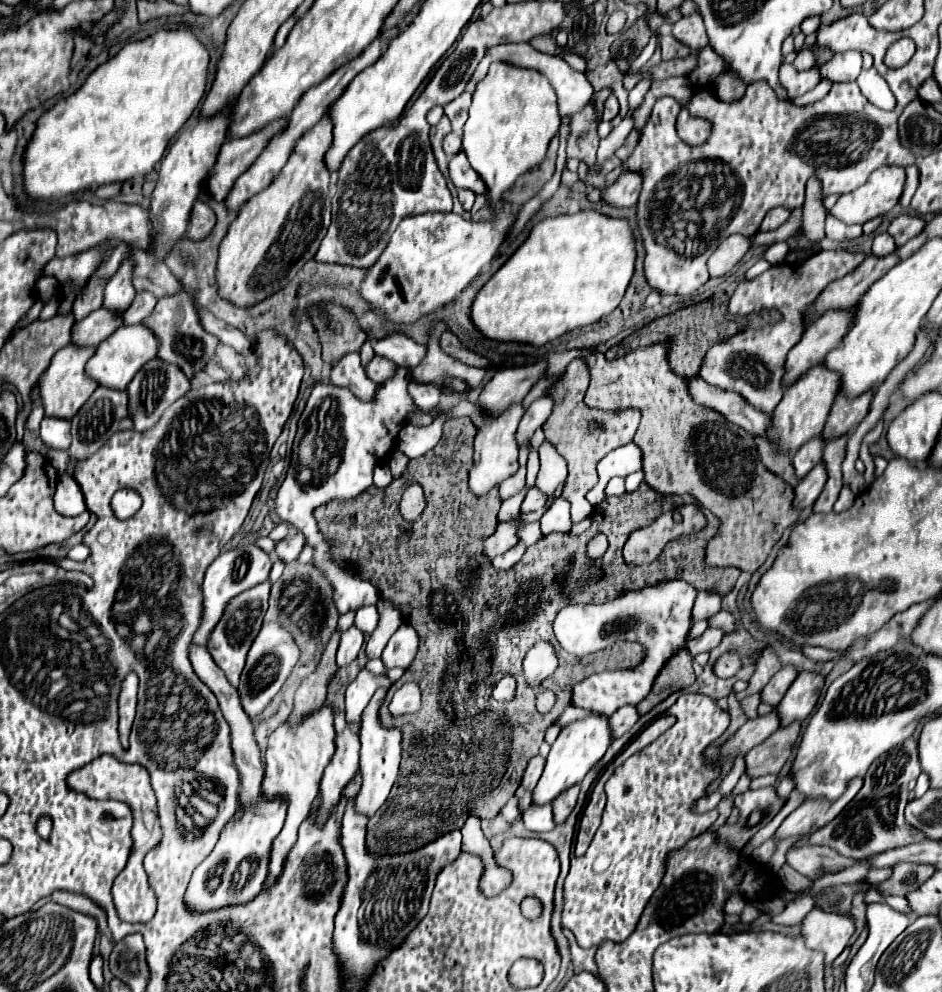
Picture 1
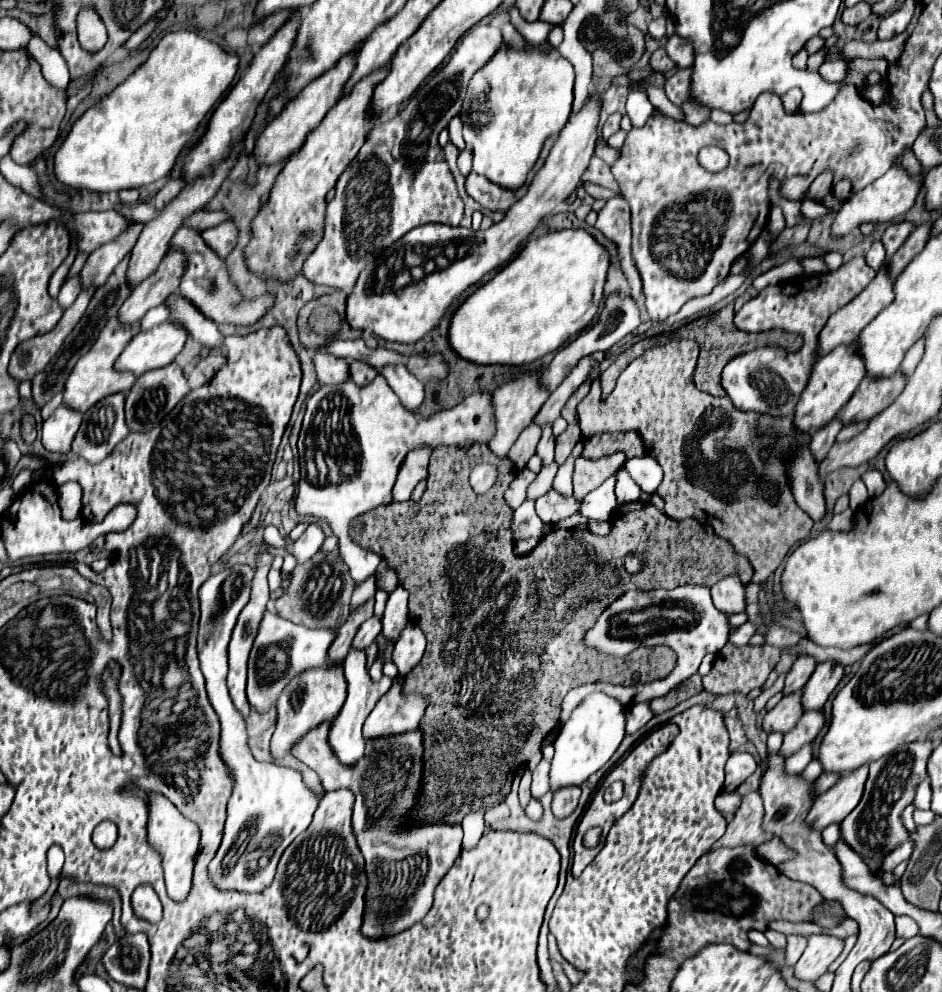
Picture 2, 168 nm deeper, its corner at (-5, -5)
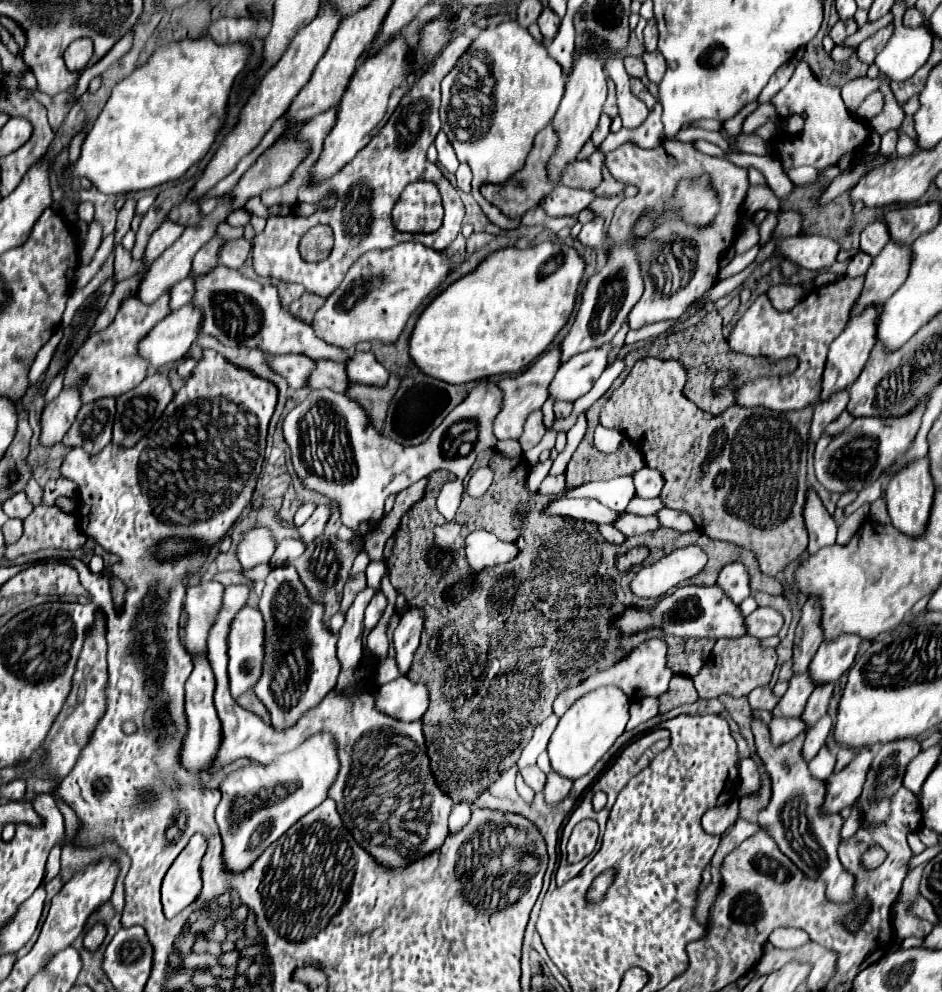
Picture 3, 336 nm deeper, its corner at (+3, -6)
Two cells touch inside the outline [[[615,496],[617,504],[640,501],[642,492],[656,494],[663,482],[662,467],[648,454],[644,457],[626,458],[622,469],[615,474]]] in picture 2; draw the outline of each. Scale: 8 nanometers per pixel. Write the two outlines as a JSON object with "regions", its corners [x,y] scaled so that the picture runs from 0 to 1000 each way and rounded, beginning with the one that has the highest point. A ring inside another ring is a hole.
{"regions":[[[[688,458],[684,461],[665,462],[660,472],[665,473],[674,486],[679,489],[682,496],[688,497],[689,500],[696,498],[700,489],[704,486],[703,471]]],[[[660,472],[653,478],[653,500],[655,508],[665,508],[679,505],[682,493],[670,481],[665,473]]]]}

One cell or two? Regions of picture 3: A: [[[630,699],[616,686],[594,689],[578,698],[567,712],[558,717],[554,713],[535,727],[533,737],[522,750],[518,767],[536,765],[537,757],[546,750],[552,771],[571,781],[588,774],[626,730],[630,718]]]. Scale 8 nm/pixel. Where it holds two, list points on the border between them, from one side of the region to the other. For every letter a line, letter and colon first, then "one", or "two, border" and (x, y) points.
A: two, border (560, 717), (548, 739), (546, 749)

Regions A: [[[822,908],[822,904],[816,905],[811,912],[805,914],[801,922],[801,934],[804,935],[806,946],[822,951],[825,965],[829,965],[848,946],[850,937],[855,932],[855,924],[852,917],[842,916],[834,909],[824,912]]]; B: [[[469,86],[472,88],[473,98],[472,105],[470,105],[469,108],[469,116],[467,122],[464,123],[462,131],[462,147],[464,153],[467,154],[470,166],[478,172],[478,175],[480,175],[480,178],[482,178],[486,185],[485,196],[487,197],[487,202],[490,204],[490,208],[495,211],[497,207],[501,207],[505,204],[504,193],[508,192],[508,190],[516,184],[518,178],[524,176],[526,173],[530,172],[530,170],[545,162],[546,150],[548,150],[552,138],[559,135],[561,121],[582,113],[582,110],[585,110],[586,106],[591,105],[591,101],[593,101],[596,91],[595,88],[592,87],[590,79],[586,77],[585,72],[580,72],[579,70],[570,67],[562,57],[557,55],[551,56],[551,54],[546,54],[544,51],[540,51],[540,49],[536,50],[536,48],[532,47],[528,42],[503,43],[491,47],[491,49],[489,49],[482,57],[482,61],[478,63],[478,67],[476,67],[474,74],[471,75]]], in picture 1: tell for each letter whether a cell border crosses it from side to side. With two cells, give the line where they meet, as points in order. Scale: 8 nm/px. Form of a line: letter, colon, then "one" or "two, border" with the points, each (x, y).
A: one
B: two, border (472, 88), (494, 62), (535, 69), (545, 76), (556, 94), (562, 119)

